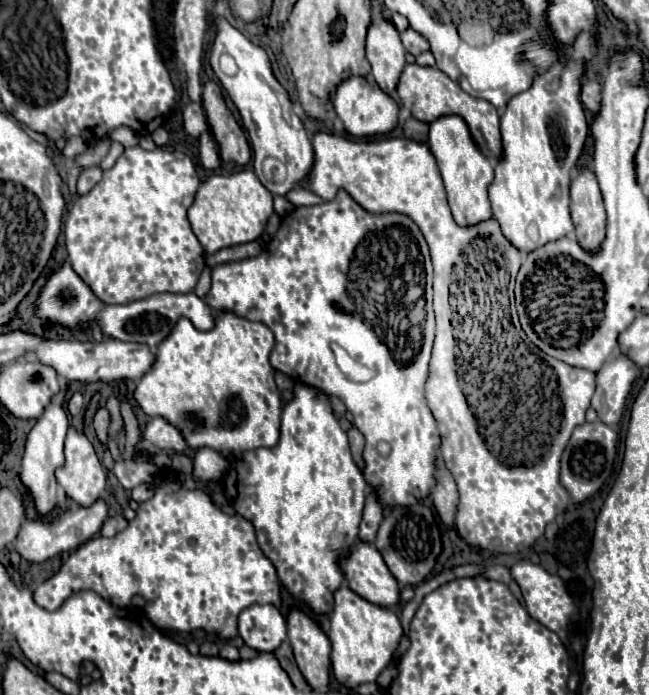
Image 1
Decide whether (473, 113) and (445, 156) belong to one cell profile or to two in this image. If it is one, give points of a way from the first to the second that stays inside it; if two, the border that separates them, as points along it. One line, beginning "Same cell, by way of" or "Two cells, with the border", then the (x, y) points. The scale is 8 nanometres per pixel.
Two cells, with the border (429, 124), (438, 119), (438, 117), (453, 114), (463, 117), (466, 123), (468, 123), (470, 131), (480, 149), (494, 161)

